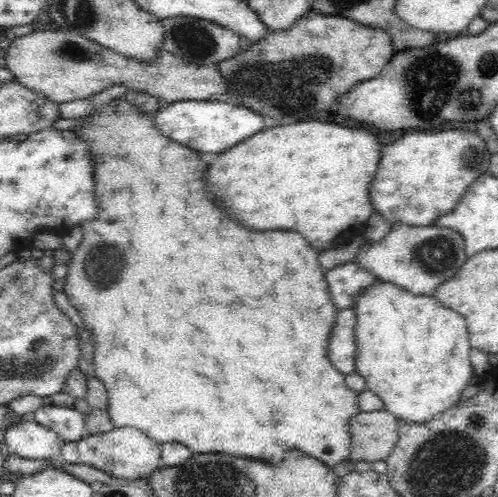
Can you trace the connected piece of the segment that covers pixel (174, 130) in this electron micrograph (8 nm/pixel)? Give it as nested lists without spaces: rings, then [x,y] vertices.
[[[182,100],[159,108],[152,117],[157,131],[168,140],[202,154],[220,154],[262,131],[262,117],[248,108],[219,100]]]

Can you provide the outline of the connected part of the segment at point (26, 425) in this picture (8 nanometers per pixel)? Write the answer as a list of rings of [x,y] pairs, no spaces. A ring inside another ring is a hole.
[[[32,417],[14,423],[6,429],[4,443],[9,454],[16,454],[28,460],[44,460],[59,462],[64,440],[49,428],[38,424]]]

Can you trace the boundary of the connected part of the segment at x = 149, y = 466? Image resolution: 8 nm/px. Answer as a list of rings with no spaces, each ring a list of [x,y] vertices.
[[[114,427],[103,433],[86,434],[77,440],[78,462],[104,471],[114,479],[138,480],[161,468],[161,444],[134,427]]]

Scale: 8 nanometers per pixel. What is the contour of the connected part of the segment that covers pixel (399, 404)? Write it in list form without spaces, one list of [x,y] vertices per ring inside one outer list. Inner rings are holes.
[[[381,282],[381,284],[366,288],[358,296],[356,305],[352,307],[357,314],[357,324],[355,327],[355,337],[357,342],[357,367],[355,372],[363,376],[366,380],[367,389],[376,394],[384,404],[384,409],[391,414],[405,420],[407,423],[426,424],[436,416],[441,415],[442,412],[449,411],[461,402],[460,393],[472,382],[473,368],[470,364],[469,353],[471,345],[469,342],[469,333],[467,332],[467,322],[463,320],[458,313],[443,308],[431,296],[415,296],[406,290],[399,288],[391,283]]]

